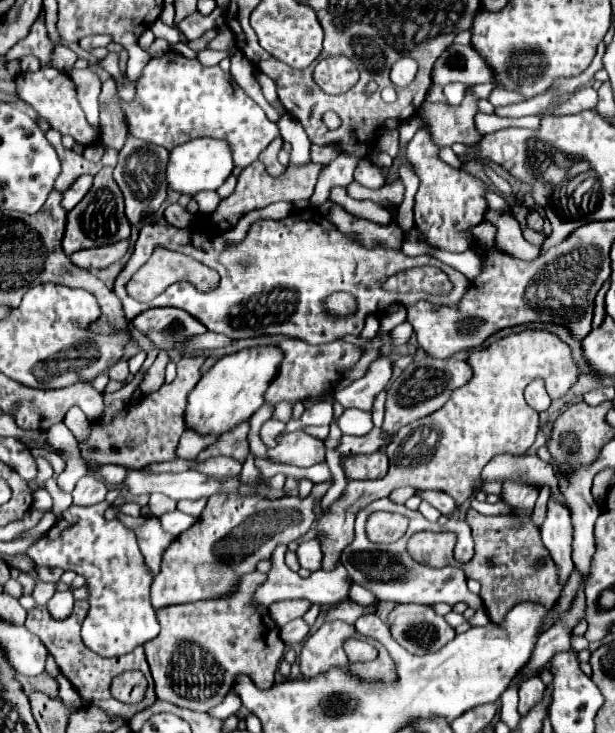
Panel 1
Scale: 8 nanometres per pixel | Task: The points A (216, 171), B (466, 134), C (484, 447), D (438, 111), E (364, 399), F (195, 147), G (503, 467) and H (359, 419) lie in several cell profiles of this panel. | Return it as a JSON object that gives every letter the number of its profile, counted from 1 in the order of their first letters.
{"A":1,"B":2,"C":3,"D":2,"E":4,"F":1,"G":5,"H":6}

